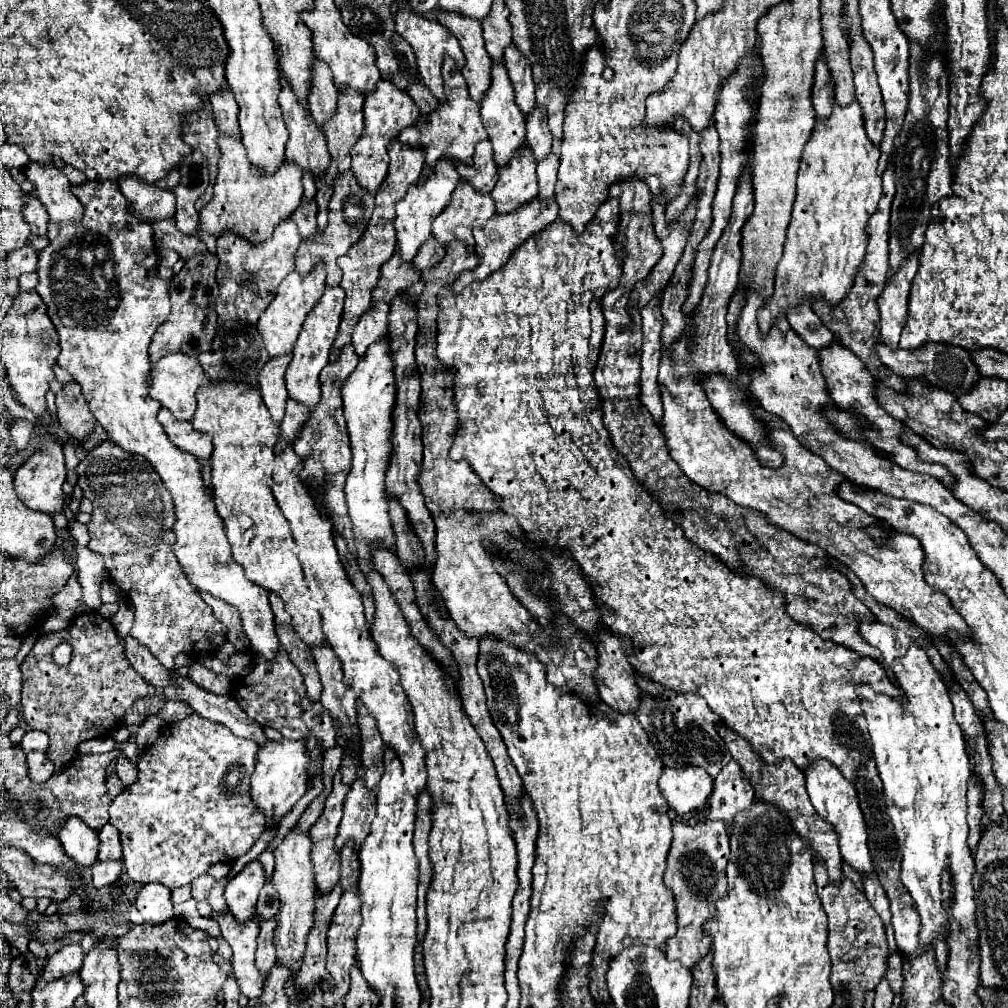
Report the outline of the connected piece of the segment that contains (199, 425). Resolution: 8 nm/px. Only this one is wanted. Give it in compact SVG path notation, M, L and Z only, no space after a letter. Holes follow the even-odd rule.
M209 382L197 392L197 410L191 424L197 432L213 438L211 482L217 514L225 522L233 558L245 568L245 576L251 582L279 594L285 602L285 610L291 614L295 634L307 646L323 646L323 622L297 560L293 538L283 536L283 524L277 524L285 522L271 490L273 448L279 442L279 426L269 418L259 390L245 384ZM273 528L277 530L273 532Z

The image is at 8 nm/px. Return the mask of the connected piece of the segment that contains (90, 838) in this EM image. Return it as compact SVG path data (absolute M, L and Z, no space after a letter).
M77 816L65 818L65 822L61 824L59 840L65 852L73 860L77 860L77 864L89 866L97 860L97 846L99 846L97 832L93 832L93 828L89 828L81 818Z

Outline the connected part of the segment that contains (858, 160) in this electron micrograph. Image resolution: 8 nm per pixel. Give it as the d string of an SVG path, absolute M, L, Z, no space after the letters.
M833 100L829 118L817 118L811 138L805 144L797 176L797 200L787 228L783 258L777 266L775 290L757 312L763 334L769 332L777 314L785 314L789 306L797 306L803 296L823 296L829 304L837 304L845 298L859 262L865 258L865 224L877 210L877 202L881 198L877 160L879 146L875 146L867 136L859 102L853 100L841 106Z

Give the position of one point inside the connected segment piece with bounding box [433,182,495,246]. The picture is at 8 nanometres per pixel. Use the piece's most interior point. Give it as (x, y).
(467, 209)

